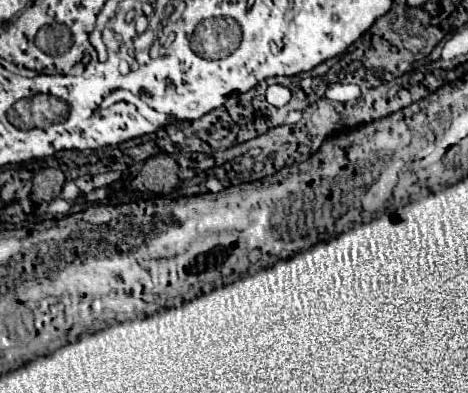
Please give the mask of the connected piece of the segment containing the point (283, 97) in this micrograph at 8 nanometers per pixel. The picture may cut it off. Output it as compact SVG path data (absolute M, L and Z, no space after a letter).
M269 85L267 87L267 101L271 105L283 107L289 103L289 99L291 99L291 91L287 87L283 87L283 85Z

